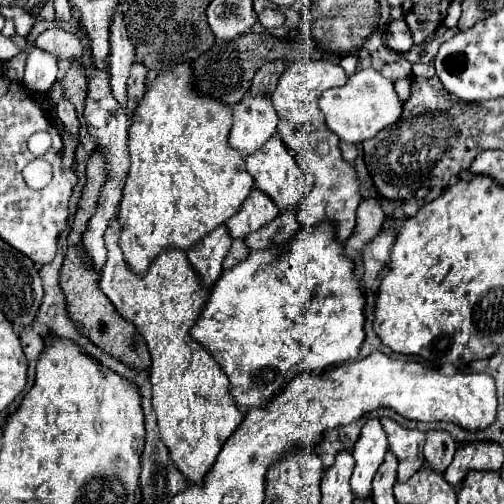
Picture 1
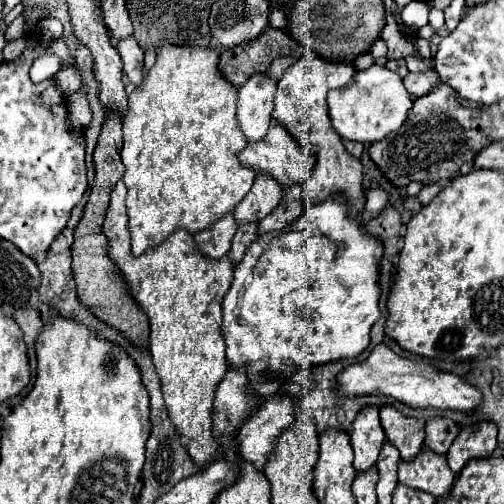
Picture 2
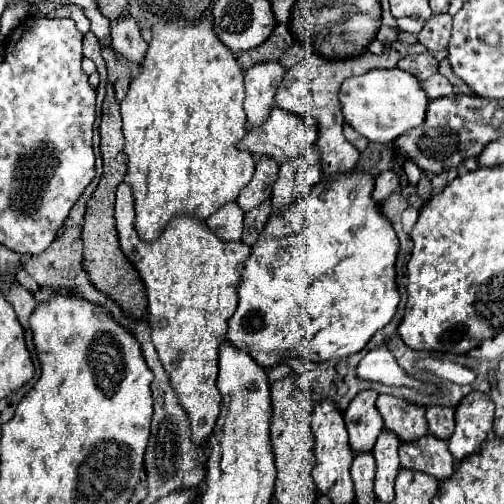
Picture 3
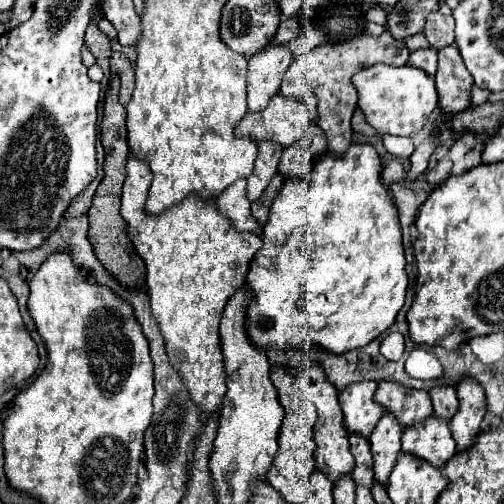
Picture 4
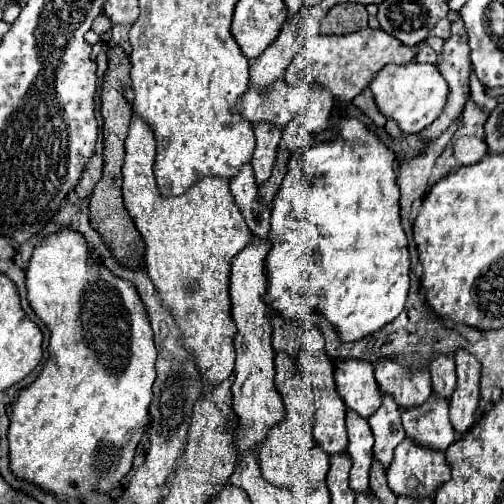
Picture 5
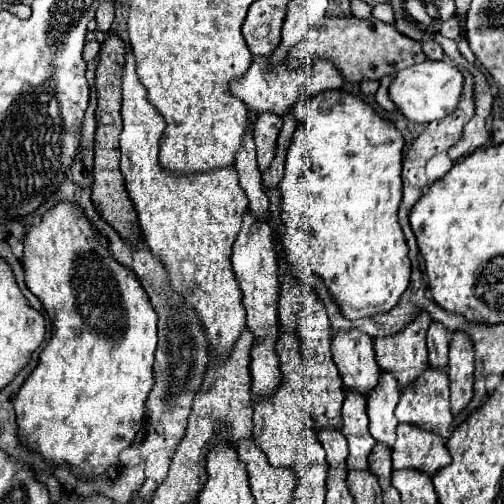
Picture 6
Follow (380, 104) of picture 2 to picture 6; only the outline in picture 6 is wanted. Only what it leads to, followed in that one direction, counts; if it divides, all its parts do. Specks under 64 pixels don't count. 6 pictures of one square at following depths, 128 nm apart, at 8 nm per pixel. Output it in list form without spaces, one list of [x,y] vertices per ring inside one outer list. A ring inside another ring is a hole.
[[[426,60],[422,64],[416,64],[412,68],[404,68],[392,76],[392,82],[388,86],[388,96],[396,104],[396,108],[414,124],[430,124],[432,120],[448,116],[462,92],[464,76],[458,68],[454,68],[450,62],[432,62]]]

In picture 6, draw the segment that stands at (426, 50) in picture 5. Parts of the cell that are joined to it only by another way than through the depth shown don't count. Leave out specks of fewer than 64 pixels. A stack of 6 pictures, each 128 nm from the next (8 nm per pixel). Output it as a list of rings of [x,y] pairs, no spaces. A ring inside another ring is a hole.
[[[424,40],[422,48],[424,48],[424,54],[428,56],[428,60],[442,60],[444,58],[444,52],[442,52],[440,44],[434,42],[434,40]]]

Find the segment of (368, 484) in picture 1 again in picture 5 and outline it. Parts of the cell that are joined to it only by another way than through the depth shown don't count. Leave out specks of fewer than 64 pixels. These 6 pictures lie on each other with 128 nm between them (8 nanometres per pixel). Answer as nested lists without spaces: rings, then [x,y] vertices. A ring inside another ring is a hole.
[[[364,360],[338,362],[334,380],[336,392],[340,394],[350,412],[368,418],[380,408],[382,396],[374,378],[374,366],[370,362]]]

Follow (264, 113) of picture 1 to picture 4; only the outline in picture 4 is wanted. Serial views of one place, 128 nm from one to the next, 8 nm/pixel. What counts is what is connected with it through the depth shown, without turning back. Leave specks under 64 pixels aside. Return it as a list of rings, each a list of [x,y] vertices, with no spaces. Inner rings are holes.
[[[268,46],[264,52],[258,52],[248,60],[248,110],[264,110],[270,98],[278,94],[280,82],[294,56],[286,46]]]

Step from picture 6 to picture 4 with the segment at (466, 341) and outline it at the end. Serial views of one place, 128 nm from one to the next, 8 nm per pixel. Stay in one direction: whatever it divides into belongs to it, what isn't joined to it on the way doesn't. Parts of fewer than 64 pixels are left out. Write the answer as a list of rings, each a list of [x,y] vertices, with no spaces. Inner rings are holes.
[[[464,378],[458,384],[460,410],[450,420],[450,430],[456,440],[456,450],[468,450],[476,442],[482,430],[482,420],[486,414],[486,396],[482,386],[474,378]]]

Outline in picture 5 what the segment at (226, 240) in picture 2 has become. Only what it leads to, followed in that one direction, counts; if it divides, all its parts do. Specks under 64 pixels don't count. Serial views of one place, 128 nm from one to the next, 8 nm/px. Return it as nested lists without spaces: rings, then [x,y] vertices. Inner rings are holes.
[[[246,164],[230,182],[230,194],[240,208],[250,232],[258,238],[266,238],[270,232],[270,208],[258,200],[258,188],[254,182],[252,166]]]

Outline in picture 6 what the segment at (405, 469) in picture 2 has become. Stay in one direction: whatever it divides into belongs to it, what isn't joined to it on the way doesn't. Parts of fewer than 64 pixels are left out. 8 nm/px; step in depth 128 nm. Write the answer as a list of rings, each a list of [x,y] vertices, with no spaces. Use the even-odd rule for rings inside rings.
[[[428,368],[416,382],[402,388],[400,402],[396,406],[396,418],[400,424],[418,426],[420,430],[428,430],[428,432],[438,434],[444,440],[448,440],[448,434],[452,432],[454,416],[450,412],[450,386],[448,386],[446,372],[436,370],[436,368]]]

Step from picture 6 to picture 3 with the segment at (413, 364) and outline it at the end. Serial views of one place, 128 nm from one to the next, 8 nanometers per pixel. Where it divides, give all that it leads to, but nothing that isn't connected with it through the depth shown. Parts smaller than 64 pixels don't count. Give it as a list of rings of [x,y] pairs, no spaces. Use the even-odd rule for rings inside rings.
[[[388,394],[378,396],[376,408],[384,418],[384,428],[394,432],[400,442],[416,442],[416,438],[428,434],[424,408],[408,404],[402,398],[394,398]]]

